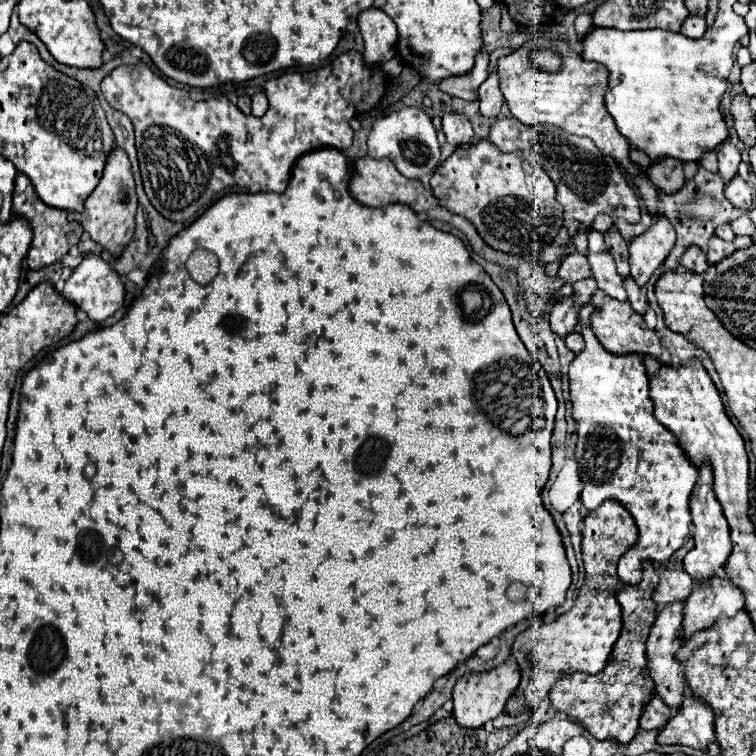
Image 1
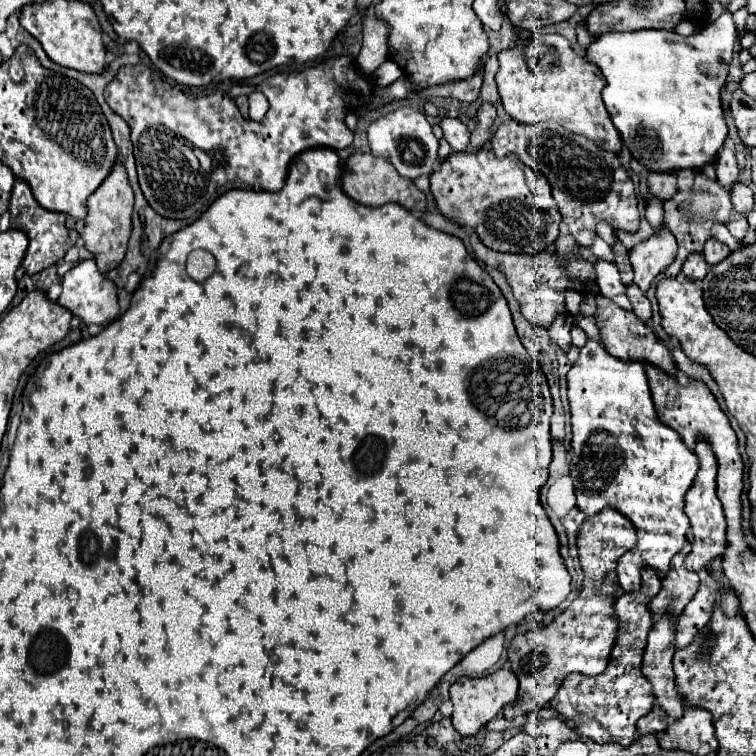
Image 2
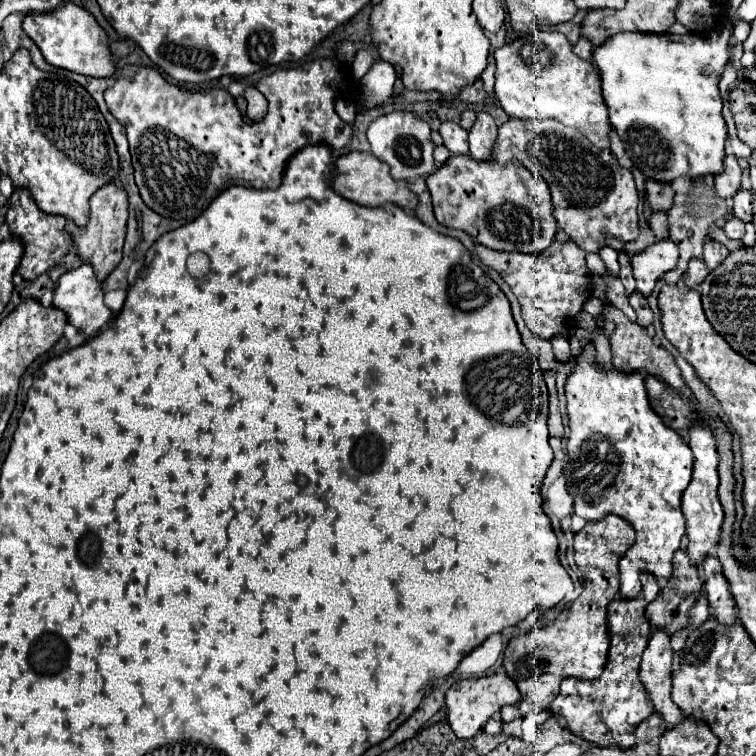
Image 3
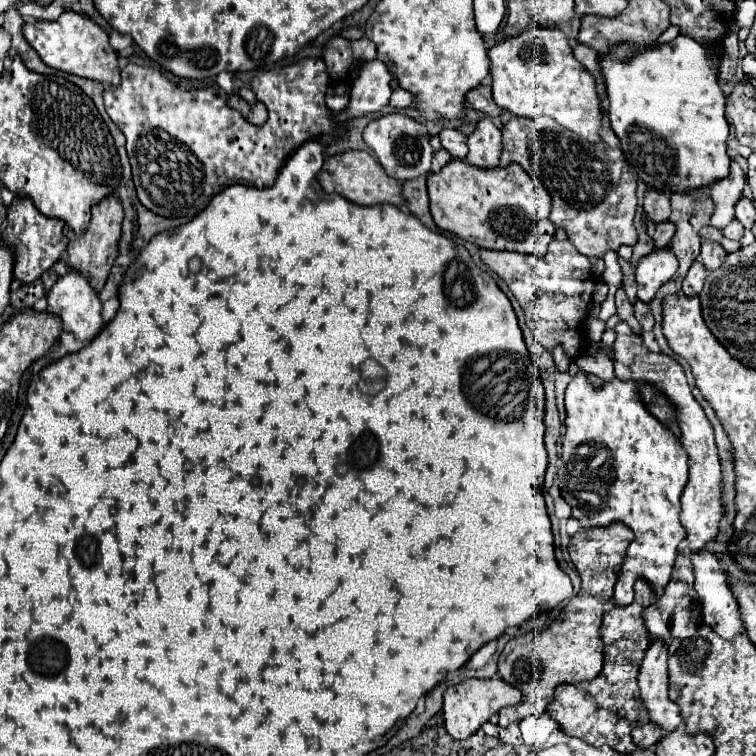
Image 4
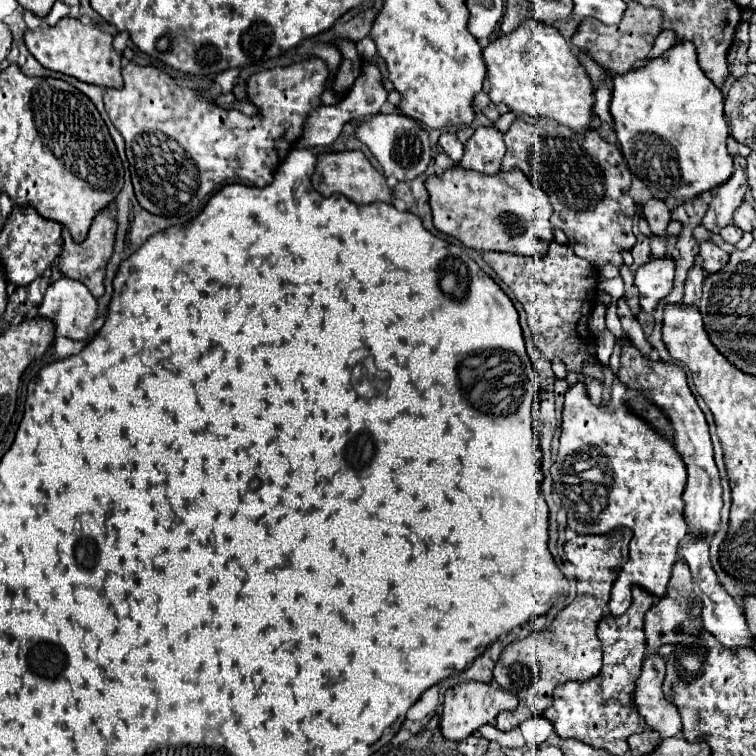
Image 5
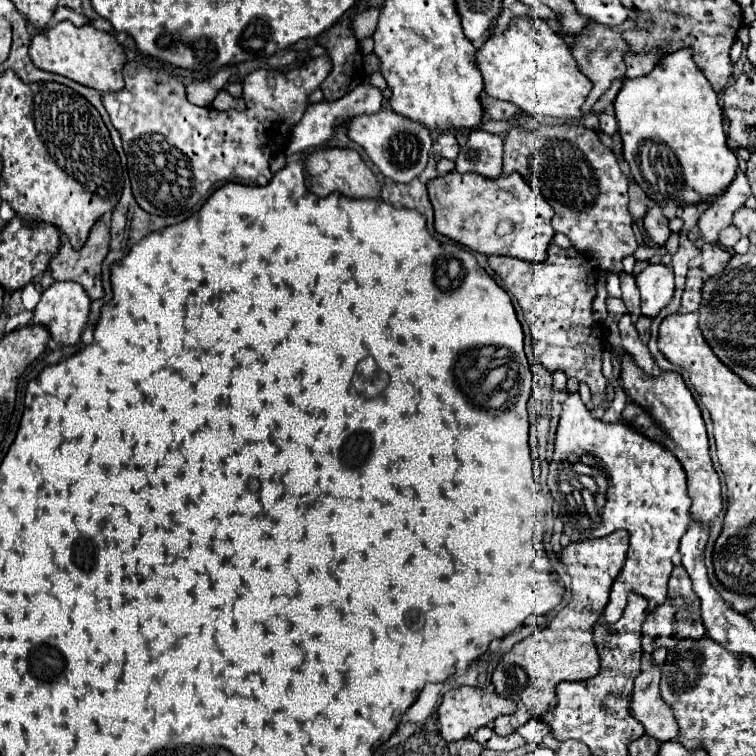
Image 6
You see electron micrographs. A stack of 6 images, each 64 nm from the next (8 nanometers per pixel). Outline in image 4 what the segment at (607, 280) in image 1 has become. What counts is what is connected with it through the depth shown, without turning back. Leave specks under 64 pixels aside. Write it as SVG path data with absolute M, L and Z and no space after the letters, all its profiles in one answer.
M618 290L618 292L616 292L616 310L618 310L616 314L618 314L624 322L628 322L628 324L630 324L630 328L632 328L636 334L642 334L640 322L636 320L634 310L632 310L632 304L630 304L630 300L626 298L624 290Z

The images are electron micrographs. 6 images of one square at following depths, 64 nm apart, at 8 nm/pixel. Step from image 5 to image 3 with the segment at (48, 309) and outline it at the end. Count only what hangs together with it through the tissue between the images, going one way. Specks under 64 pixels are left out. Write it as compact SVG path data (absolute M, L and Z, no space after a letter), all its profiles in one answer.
M82 264L74 270L68 270L66 274L60 276L58 286L56 286L56 294L54 294L54 308L60 308L62 312L66 312L70 324L74 324L78 330L94 336L98 334L102 328L106 328L112 320L114 320L114 312L106 306L104 302L104 290L102 284L98 282L92 264Z

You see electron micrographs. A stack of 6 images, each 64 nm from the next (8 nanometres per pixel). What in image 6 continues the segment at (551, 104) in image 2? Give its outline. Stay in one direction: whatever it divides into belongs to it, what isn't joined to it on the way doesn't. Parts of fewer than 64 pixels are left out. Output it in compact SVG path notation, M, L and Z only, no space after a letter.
M536 16L516 18L502 34L494 34L476 52L484 90L490 98L512 102L532 116L554 116L564 120L584 118L582 102L592 82L580 72L570 46L544 20Z

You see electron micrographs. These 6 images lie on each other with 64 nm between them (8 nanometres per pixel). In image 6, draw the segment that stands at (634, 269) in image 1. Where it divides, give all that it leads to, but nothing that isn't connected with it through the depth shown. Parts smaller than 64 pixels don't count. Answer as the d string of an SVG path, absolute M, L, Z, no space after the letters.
M660 262L648 264L648 268L636 276L636 286L642 294L642 314L654 318L674 294L674 272Z

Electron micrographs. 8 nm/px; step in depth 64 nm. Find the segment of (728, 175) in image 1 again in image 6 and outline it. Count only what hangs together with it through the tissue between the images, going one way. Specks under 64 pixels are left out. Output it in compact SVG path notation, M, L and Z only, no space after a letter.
M738 172L736 178L732 180L732 184L714 198L714 202L710 204L710 208L700 216L698 220L698 228L702 232L702 240L716 244L718 242L718 232L726 226L732 224L732 214L744 206L744 202L750 196L750 186L746 180L744 172Z

